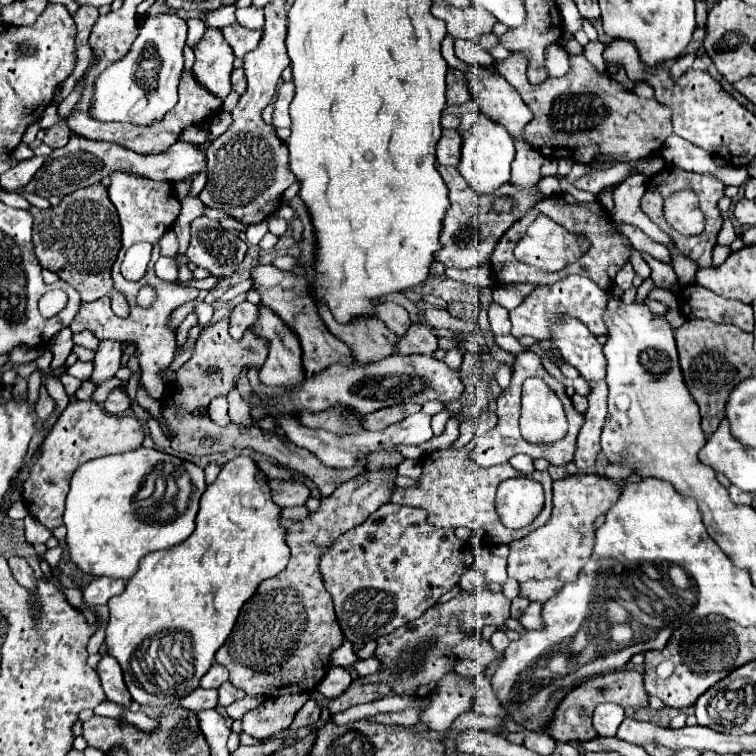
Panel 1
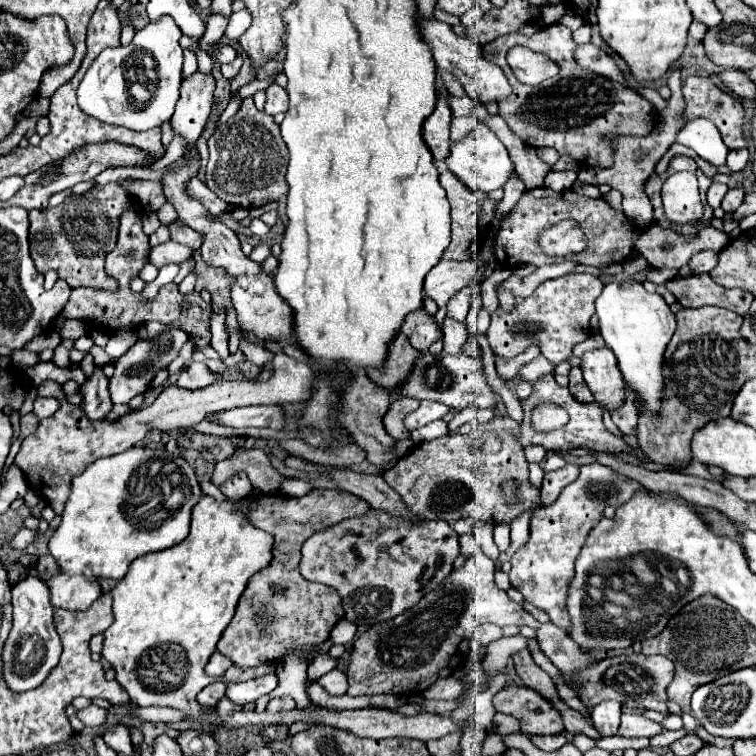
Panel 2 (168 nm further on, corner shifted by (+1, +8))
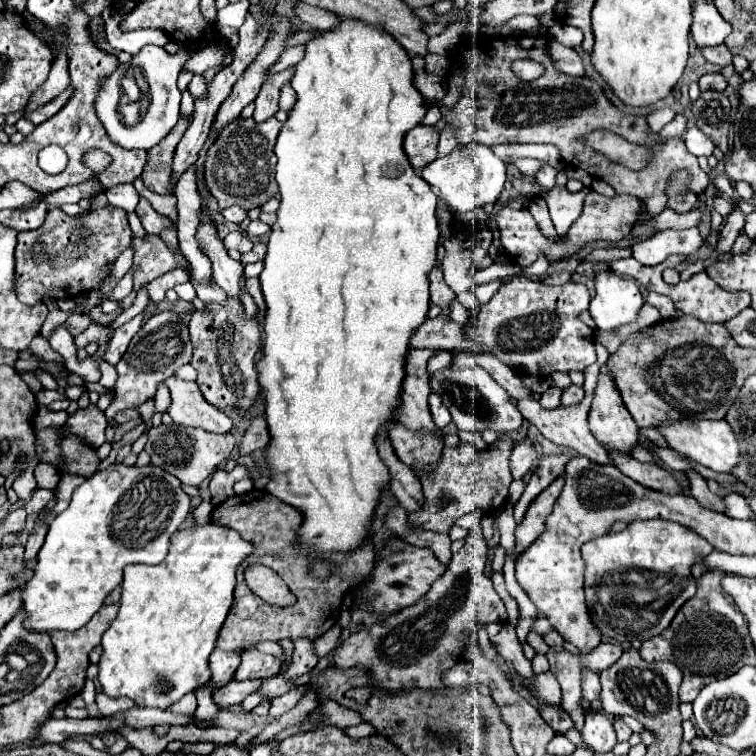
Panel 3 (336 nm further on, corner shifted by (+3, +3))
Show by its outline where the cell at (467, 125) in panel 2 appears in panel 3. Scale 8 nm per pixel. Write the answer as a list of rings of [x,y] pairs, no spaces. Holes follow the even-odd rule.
[[[444,127],[440,133],[440,143],[438,143],[438,155],[448,155],[456,149],[458,141],[456,141],[456,131],[454,127]]]

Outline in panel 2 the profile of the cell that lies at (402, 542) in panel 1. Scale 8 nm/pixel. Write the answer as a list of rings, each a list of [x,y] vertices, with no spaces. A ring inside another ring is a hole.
[[[370,510],[364,518],[352,518],[332,526],[330,530],[318,532],[302,546],[300,574],[310,582],[322,582],[332,586],[342,596],[342,606],[348,620],[354,620],[358,626],[374,626],[386,622],[410,606],[414,606],[424,594],[438,588],[442,580],[450,574],[454,558],[460,554],[458,534],[448,522],[420,522],[412,524],[402,518],[394,518],[380,510]]]

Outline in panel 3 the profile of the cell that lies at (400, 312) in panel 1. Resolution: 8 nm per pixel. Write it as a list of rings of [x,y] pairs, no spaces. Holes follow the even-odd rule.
[[[436,317],[436,319],[426,319],[424,325],[420,325],[412,337],[410,337],[410,347],[416,349],[462,349],[468,347],[466,345],[466,337],[464,331],[458,323]]]

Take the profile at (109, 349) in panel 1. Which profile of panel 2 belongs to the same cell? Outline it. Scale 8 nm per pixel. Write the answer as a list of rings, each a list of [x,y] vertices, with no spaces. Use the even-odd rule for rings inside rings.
[[[96,368],[92,378],[80,388],[82,392],[82,410],[88,420],[104,420],[112,410],[112,400],[108,394],[108,380],[102,374],[102,368]]]

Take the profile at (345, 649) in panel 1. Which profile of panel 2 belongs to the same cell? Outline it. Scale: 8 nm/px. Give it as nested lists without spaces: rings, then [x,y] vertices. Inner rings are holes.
[[[342,618],[342,620],[334,626],[334,630],[332,630],[332,634],[330,634],[330,640],[332,640],[334,644],[350,644],[356,636],[356,631],[356,622],[352,622],[348,620],[348,618]]]

